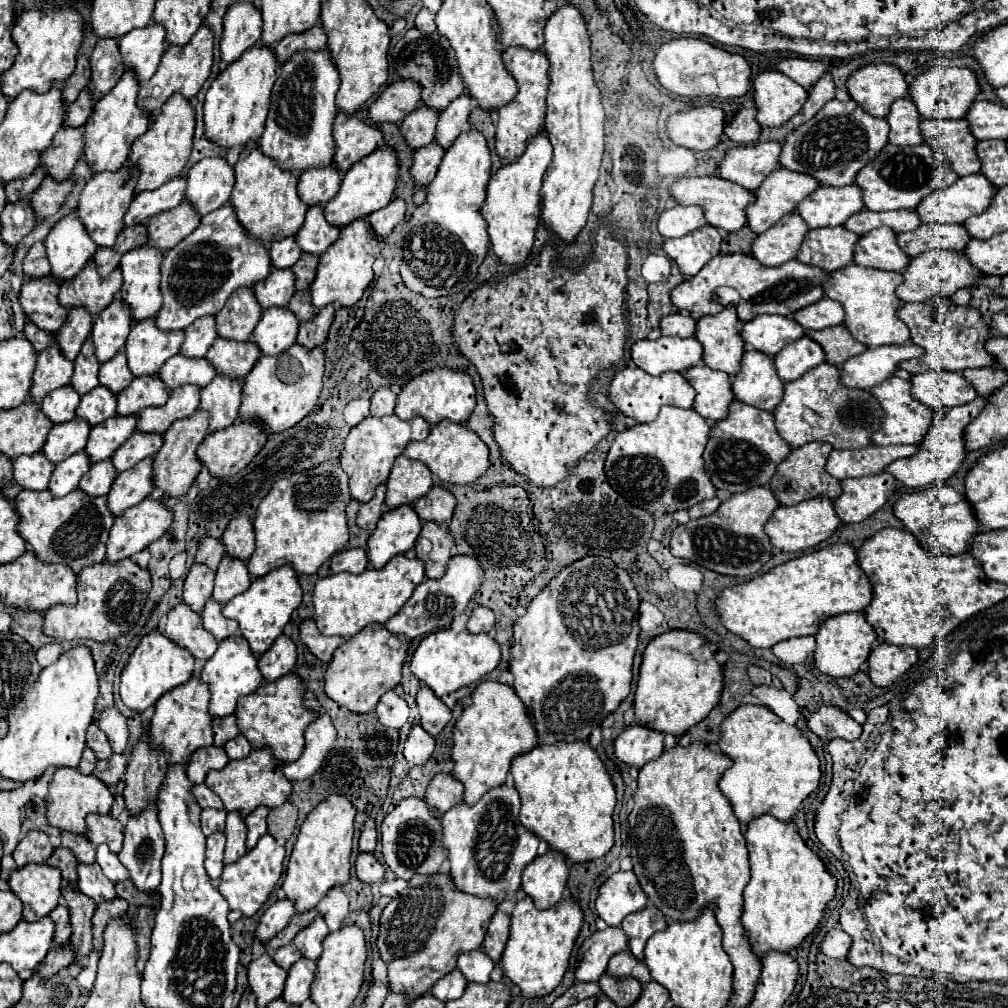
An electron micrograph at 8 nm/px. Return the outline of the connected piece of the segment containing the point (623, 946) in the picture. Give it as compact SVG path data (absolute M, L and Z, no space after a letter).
M619 927L595 931L579 949L575 979L597 983L605 973L609 959L621 951L627 951L627 939Z

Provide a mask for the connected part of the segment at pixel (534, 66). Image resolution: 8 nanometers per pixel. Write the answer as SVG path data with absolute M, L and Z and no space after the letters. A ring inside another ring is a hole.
M507 47L503 53L503 63L511 71L511 75L517 79L519 91L511 103L497 109L499 119L497 119L495 147L497 147L497 153L501 159L515 161L525 151L527 139L531 135L539 133L543 129L543 123L545 123L545 107L547 107L545 99L547 99L547 91L551 85L549 59L541 51L531 51L525 47Z

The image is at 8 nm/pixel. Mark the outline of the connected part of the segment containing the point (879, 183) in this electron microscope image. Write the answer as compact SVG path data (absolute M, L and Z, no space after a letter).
M887 143L877 159L869 161L857 175L855 183L863 187L865 207L869 211L897 211L897 209L917 209L919 203L933 191L943 187L945 173L951 173L951 185L959 179L949 161L939 161L933 155L933 147L927 143L917 147L897 147Z

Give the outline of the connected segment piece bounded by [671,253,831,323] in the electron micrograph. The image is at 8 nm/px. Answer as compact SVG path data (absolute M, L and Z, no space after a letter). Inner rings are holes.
M719 253L717 257L713 257L703 267L703 271L689 277L679 287L675 287L673 293L671 293L671 301L681 311L713 315L715 313L713 307L717 303L711 299L711 293L717 287L727 285L727 287L733 287L741 295L741 301L737 303L737 317L743 323L747 323L747 321L751 321L751 319L755 319L757 315L763 315L763 313L777 313L777 315L789 317L795 311L823 299L825 297L825 287L823 285L829 277L831 277L829 271L825 271L821 267L801 263L797 259L791 259L789 263L783 263L779 267L767 267L767 265L759 263L753 255Z

